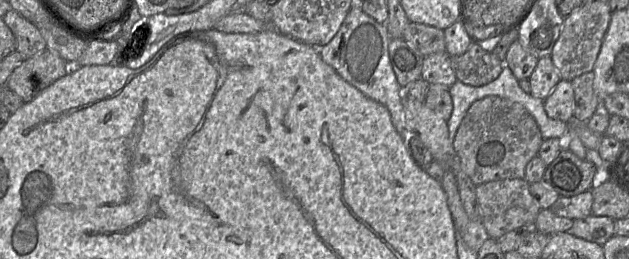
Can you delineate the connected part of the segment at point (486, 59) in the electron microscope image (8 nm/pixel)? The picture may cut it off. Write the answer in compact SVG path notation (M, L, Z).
M473 42L464 54L451 58L457 80L474 87L496 80L503 69L501 60L483 50L477 42Z

